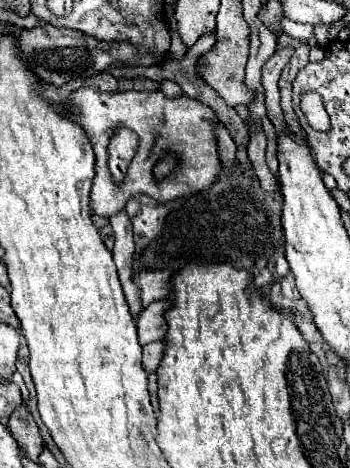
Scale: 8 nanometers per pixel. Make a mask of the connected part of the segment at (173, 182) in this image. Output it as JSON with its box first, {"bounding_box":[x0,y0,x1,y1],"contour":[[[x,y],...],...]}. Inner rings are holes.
{"bounding_box":[54,87,222,217],"contour":[[[80,87],[70,95],[64,105],[54,105],[54,109],[64,115],[76,119],[88,133],[94,153],[96,153],[96,177],[90,193],[92,213],[110,217],[124,209],[128,199],[134,195],[148,195],[158,203],[174,201],[178,197],[190,197],[200,191],[208,191],[212,183],[220,177],[222,161],[218,155],[218,139],[216,139],[216,113],[202,101],[182,97],[166,97],[162,91],[122,91],[122,93],[102,93],[92,87]],[[118,127],[128,127],[138,135],[138,149],[128,165],[128,173],[120,187],[114,187],[108,165],[106,165],[106,145],[112,137],[112,131]],[[166,149],[172,149],[178,157],[176,171],[162,181],[156,181],[152,175],[152,167],[162,157]]]}

